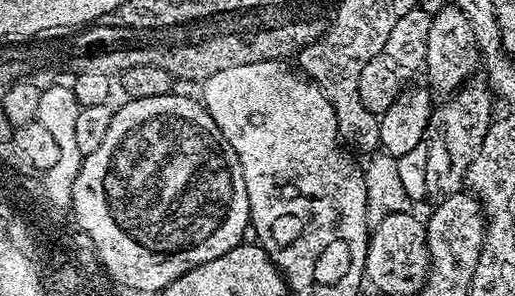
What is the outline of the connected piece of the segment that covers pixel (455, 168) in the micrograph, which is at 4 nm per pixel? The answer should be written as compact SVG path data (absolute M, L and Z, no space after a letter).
M475 75L460 86L440 109L435 108L430 118L430 129L432 132L428 137L428 145L430 141L430 150L426 153L426 189L430 193L438 193L437 195L449 195L459 192L463 188L466 172L472 163L472 159L476 159L476 151L480 151L480 143L484 143L484 135L488 135L488 127L490 122L495 120L494 104L496 98L486 83L485 76Z

